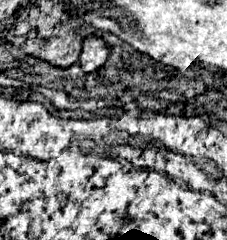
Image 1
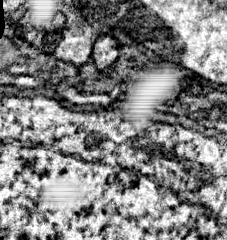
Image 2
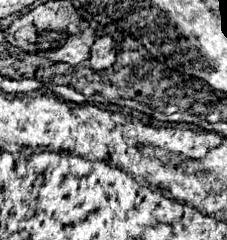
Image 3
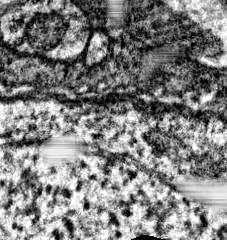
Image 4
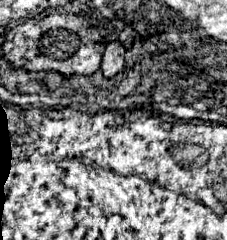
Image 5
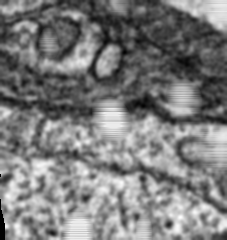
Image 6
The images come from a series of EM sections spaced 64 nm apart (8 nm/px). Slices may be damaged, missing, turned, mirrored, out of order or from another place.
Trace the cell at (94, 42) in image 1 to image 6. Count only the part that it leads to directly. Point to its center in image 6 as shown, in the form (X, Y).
(107, 65)

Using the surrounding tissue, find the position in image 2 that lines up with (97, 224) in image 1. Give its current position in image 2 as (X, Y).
(88, 234)

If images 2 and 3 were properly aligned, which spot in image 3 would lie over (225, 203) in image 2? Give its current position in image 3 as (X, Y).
(226, 202)

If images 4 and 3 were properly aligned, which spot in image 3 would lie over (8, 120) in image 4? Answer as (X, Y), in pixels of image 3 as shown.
(15, 124)

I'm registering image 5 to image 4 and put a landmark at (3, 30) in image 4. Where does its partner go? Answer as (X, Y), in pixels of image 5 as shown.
(17, 41)

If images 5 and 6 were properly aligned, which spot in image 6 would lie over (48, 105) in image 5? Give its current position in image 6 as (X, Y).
(48, 104)

